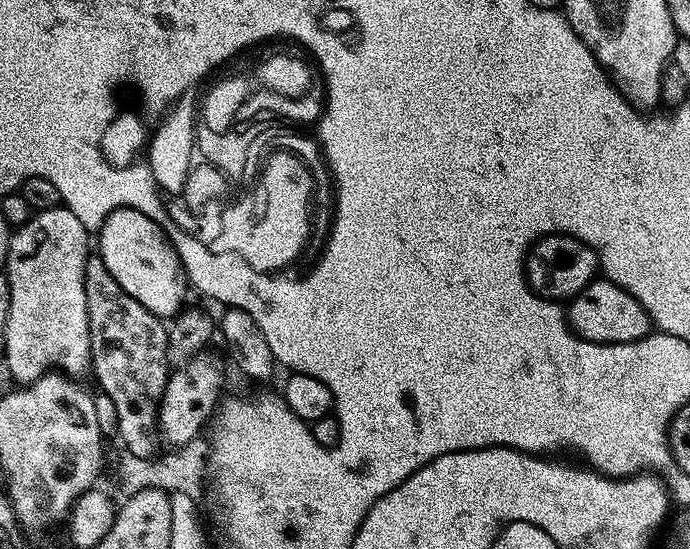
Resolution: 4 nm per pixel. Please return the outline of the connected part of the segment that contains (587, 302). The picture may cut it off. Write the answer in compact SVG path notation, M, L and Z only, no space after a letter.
M603 278L591 280L578 295L572 297L566 308L566 315L572 331L595 344L638 342L649 335L653 327L646 310L628 291Z

